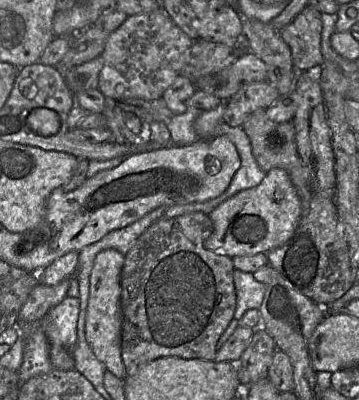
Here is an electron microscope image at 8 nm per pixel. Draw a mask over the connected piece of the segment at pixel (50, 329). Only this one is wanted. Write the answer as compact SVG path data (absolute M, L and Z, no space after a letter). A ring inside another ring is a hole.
M66 296L47 313L36 330L44 332L50 346L73 347L77 341L79 312L79 298Z

